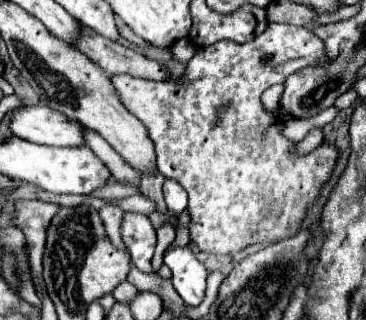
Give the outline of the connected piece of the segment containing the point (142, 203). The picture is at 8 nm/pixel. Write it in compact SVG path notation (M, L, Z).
M143 194L129 196L129 198L123 198L123 200L113 200L113 202L119 204L125 212L139 212L139 214L145 214L145 216L149 216L151 212L157 210L157 202L143 196Z

